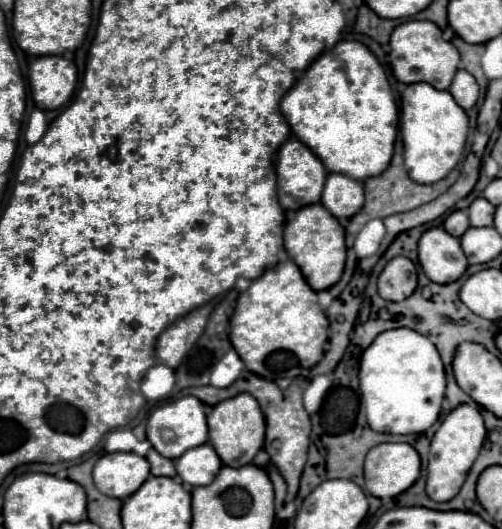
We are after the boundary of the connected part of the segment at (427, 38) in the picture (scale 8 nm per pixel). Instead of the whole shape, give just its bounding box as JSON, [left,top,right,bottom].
[389,21,459,89]

